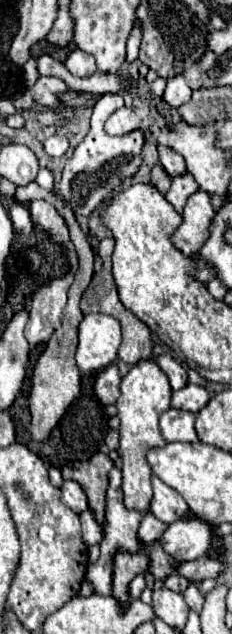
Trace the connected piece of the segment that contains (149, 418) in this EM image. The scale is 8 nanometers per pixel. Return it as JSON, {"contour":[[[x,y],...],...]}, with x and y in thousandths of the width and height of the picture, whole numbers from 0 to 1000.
{"contour":[[[621,566],[603,573],[586,573],[534,595],[517,604],[517,629],[500,632],[500,645],[509,645],[509,658],[517,658],[517,721],[534,727],[526,746],[534,746],[534,793],[552,803],[586,803],[586,806],[629,806],[638,793],[655,787],[655,765],[647,765],[647,752],[655,752],[655,740],[629,727],[629,715],[655,705],[707,705],[716,696],[690,686],[681,677],[681,658],[733,645],[733,626],[741,626],[741,614],[733,614],[733,601],[716,595],[716,588],[672,576],[664,566]]]}

